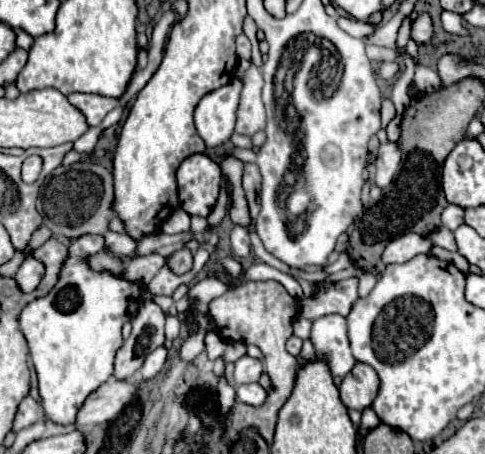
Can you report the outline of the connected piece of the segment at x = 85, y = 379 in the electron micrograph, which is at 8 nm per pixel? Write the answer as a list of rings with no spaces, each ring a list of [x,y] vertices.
[[[82,235],[78,239],[70,239],[68,257],[62,263],[58,283],[50,289],[48,295],[34,299],[22,309],[20,315],[20,329],[26,337],[30,357],[34,361],[38,373],[38,387],[42,397],[42,407],[46,419],[62,425],[70,425],[76,417],[78,405],[102,385],[106,379],[112,377],[114,371],[114,355],[122,345],[122,325],[132,319],[136,309],[142,303],[142,285],[136,281],[128,281],[118,277],[110,271],[94,271],[88,265],[88,257],[96,255],[104,249],[102,235]]]

